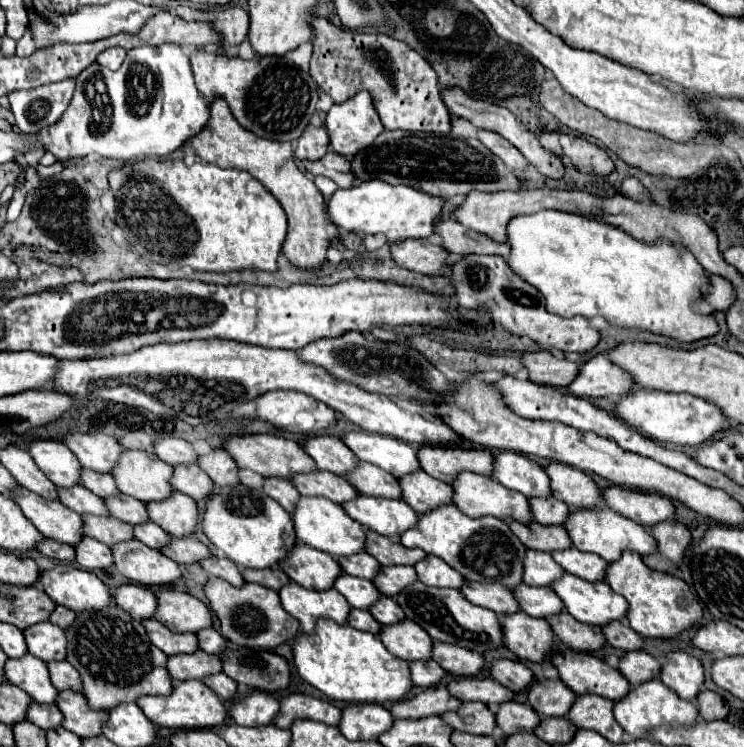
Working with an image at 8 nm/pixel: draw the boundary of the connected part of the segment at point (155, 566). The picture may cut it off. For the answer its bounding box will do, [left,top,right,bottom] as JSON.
[111,540,183,586]

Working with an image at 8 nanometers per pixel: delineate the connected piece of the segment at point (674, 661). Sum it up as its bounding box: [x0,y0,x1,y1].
[659,650,705,700]

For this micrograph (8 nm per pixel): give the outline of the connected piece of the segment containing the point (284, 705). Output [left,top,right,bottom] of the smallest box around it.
[273,692,341,728]

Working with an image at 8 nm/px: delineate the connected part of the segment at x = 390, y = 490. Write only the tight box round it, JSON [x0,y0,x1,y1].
[345,462,401,500]

